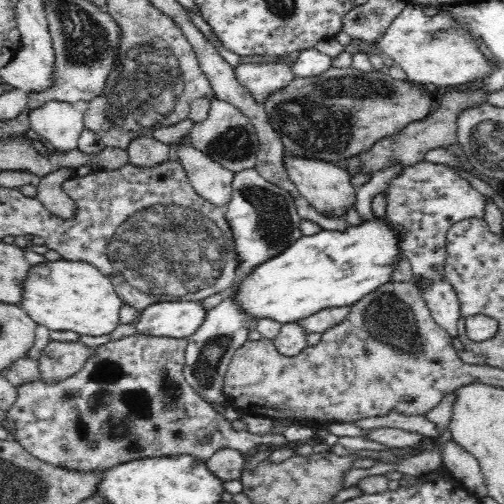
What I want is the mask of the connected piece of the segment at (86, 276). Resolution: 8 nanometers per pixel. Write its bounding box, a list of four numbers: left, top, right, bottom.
[18,261,122,336]

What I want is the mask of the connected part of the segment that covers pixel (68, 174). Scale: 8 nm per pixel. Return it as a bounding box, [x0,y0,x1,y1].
[37,168,77,219]

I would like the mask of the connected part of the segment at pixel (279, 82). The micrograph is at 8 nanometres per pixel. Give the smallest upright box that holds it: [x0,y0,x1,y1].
[235,62,295,103]

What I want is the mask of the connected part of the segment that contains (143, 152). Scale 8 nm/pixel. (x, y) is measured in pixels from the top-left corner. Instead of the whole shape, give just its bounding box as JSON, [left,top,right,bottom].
[128,138,170,171]

